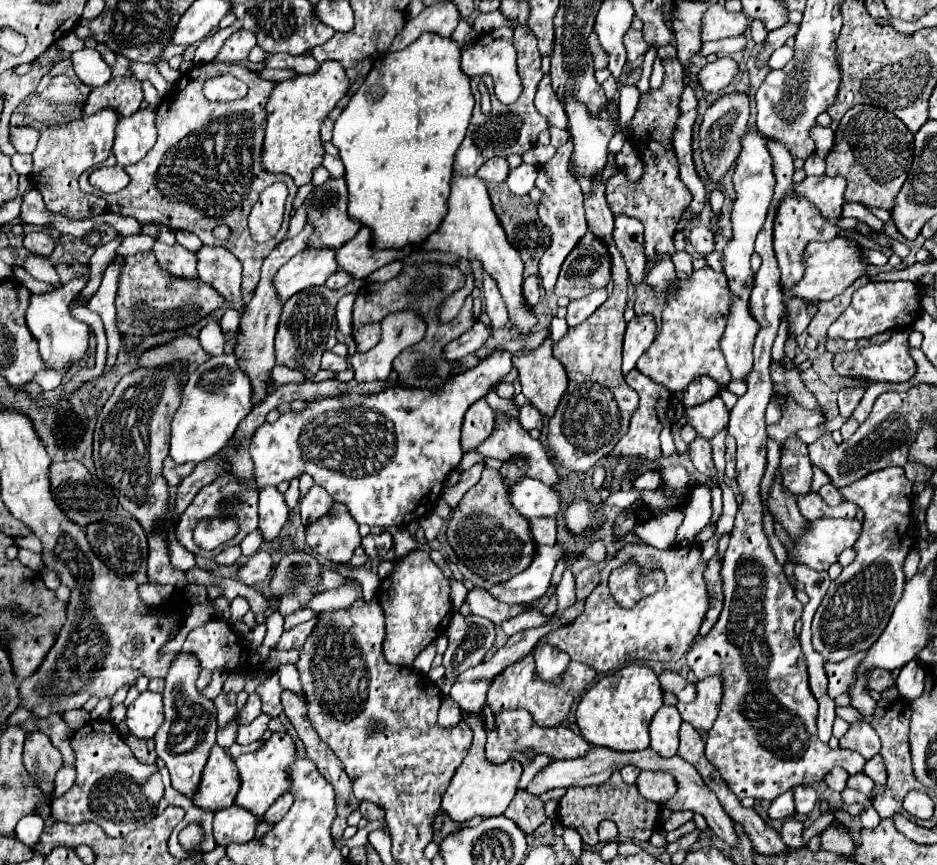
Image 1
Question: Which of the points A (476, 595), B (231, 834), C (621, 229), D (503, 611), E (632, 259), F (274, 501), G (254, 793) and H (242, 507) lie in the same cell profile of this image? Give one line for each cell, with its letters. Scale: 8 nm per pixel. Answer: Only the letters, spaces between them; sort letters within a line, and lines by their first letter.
A D
B
C E
F
G
H

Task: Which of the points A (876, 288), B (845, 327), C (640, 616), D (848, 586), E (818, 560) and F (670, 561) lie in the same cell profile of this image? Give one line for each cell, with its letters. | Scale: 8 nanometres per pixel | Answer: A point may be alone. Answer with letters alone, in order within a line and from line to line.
A B
C F
D
E

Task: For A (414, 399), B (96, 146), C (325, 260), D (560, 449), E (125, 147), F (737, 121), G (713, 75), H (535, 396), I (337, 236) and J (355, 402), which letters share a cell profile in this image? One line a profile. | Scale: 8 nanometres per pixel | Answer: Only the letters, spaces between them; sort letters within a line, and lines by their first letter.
A J
B
C
D
E
F
G
H
I

